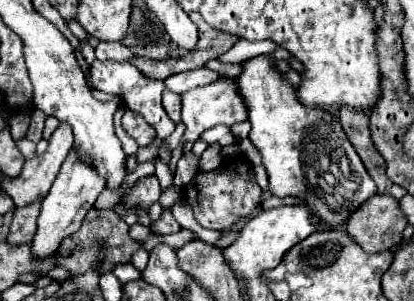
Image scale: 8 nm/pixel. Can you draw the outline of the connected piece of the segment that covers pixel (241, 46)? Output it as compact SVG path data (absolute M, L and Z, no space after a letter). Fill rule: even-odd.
M240 39L232 49L222 53L218 57L218 61L222 61L222 63L246 63L248 59L254 59L256 55L268 55L274 49L276 49L276 45L272 41L252 43L252 41Z

